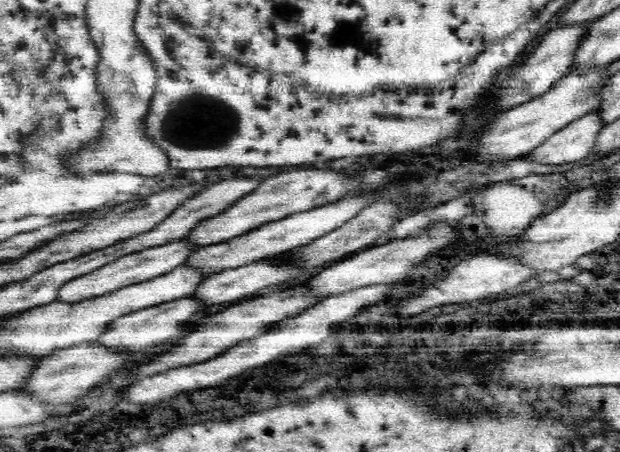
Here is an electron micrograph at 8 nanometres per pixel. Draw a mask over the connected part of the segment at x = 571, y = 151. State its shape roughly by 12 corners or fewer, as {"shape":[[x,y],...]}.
{"shape":[[592,110],[527,155],[551,165],[583,160],[603,129]]}

